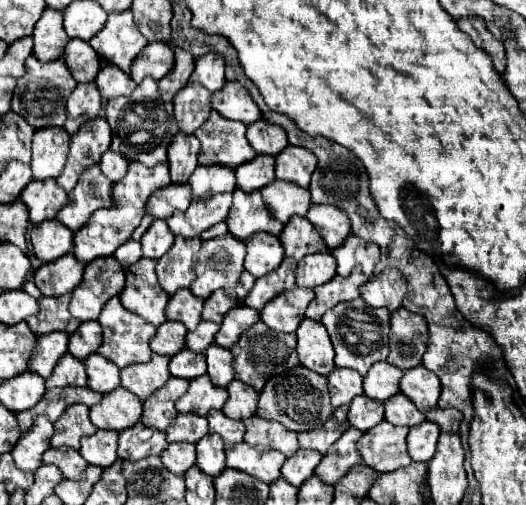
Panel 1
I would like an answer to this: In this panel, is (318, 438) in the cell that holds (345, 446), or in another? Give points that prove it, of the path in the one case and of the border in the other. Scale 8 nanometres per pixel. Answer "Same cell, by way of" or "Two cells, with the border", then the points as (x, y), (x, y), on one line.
Two cells, with the border (323, 455), (325, 455), (329, 451), (329, 448), (343, 435), (343, 432), (346, 432), (350, 427)

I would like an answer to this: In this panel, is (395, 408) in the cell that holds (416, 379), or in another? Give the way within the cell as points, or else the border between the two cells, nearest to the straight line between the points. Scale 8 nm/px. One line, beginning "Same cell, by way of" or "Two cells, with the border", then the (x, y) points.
Two cells, with the border (400, 391), (423, 413)

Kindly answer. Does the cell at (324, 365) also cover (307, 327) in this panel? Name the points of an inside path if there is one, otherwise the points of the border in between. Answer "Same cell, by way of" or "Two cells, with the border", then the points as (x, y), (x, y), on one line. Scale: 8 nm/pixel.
Same cell, by way of (325, 344)

